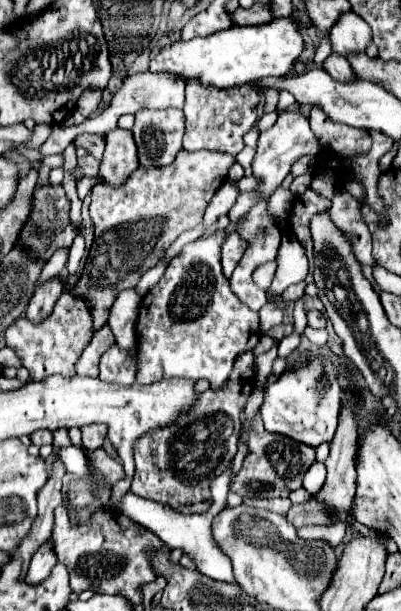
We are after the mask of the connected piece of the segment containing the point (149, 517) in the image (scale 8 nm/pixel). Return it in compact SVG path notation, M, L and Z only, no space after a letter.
M232 462L230 466L220 474L214 477L214 482L210 482L210 492L212 492L212 506L202 512L202 514L182 514L178 510L170 510L170 506L162 506L160 502L150 502L148 498L142 498L138 494L134 494L132 490L128 490L118 504L112 504L112 510L118 514L124 514L126 518L130 518L132 522L152 530L166 546L170 548L180 548L186 556L190 556L198 568L200 574L218 580L218 582L228 582L234 584L234 574L232 574L232 566L230 566L230 558L226 558L224 550L218 546L218 542L214 542L214 534L212 534L212 518L224 510L226 506L226 496L228 496L228 484L230 484L230 474L232 474Z

